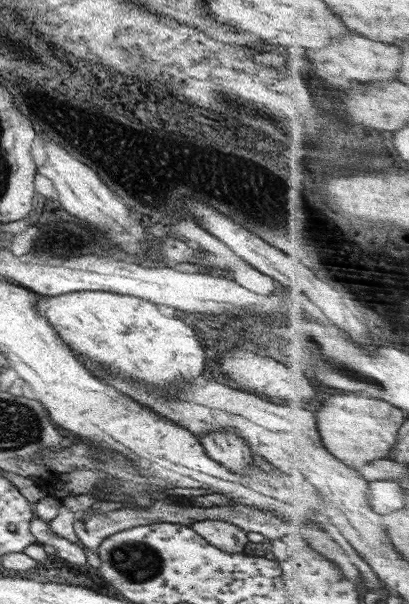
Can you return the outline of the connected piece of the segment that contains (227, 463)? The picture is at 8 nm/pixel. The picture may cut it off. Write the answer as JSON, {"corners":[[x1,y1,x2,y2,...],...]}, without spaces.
{"corners":[[232,431,206,433,199,438,199,443,210,459,242,475,246,475,245,469,256,462,244,439]]}

